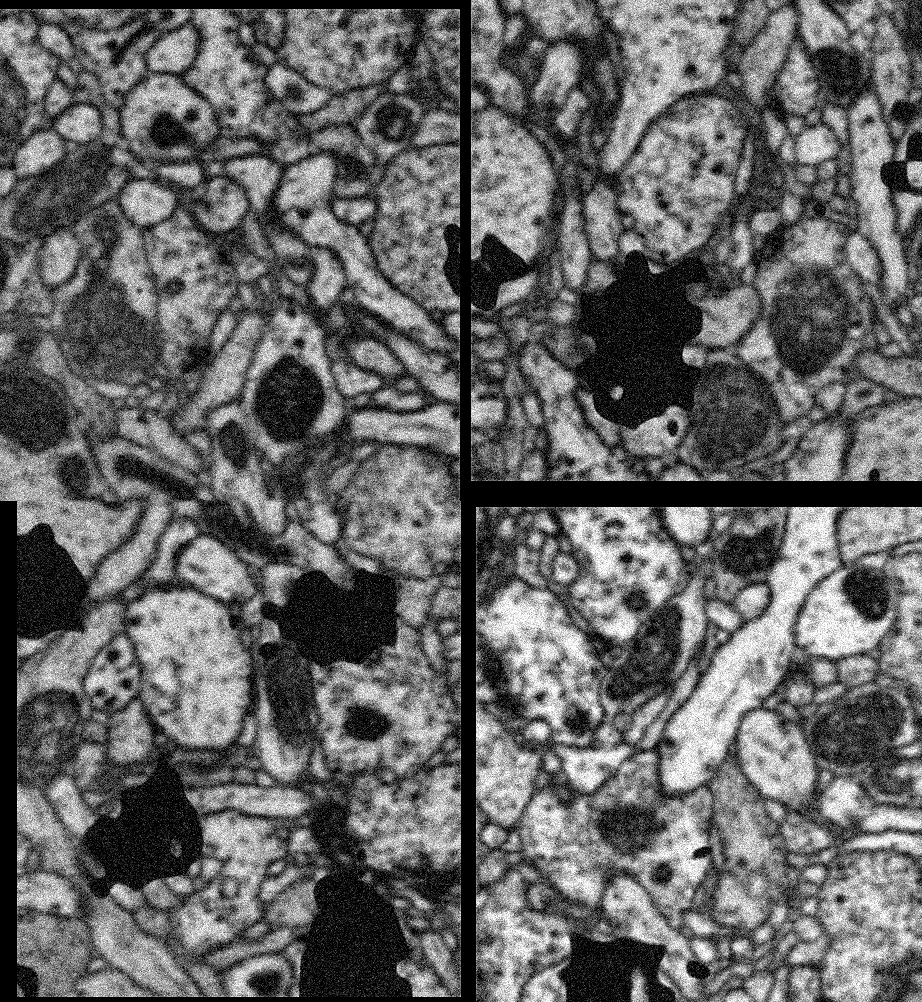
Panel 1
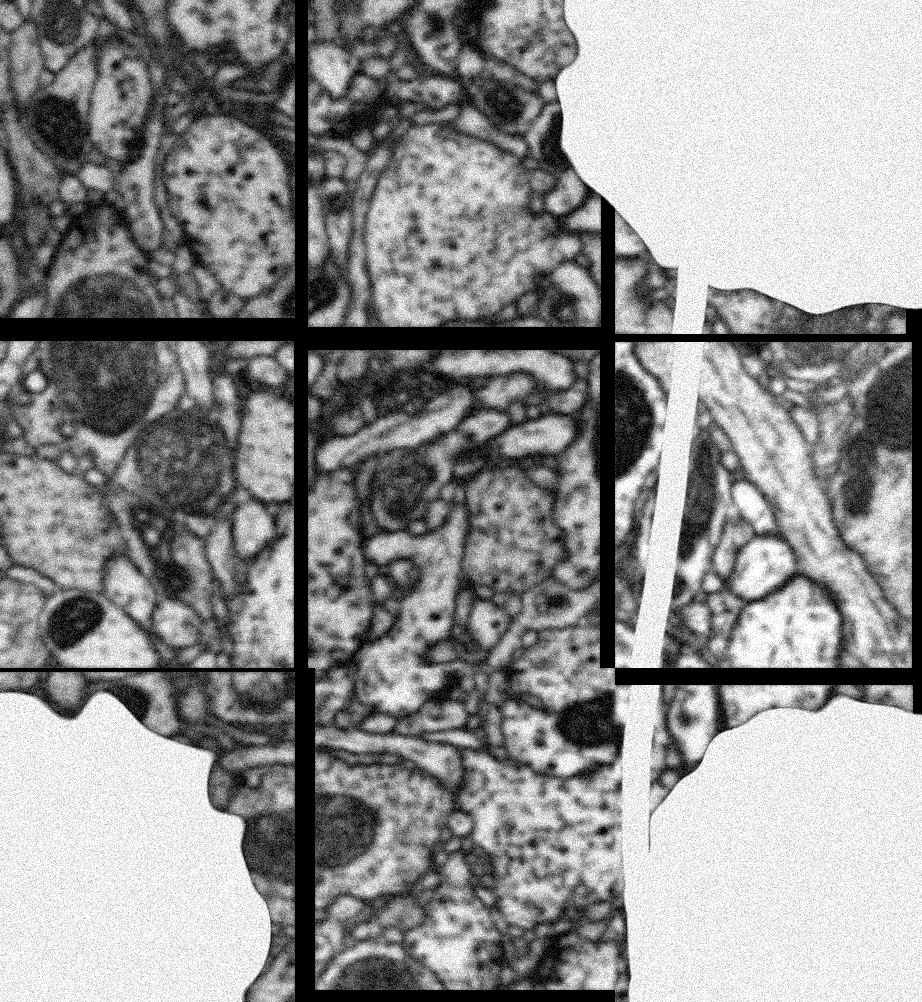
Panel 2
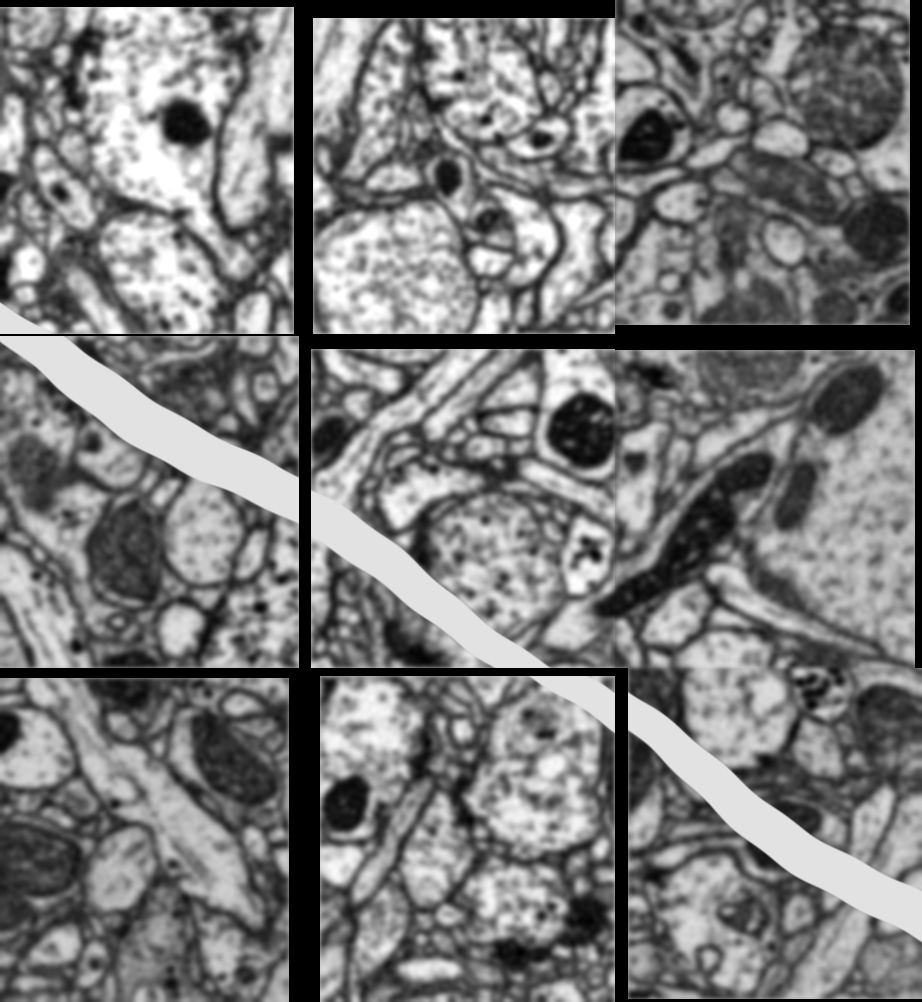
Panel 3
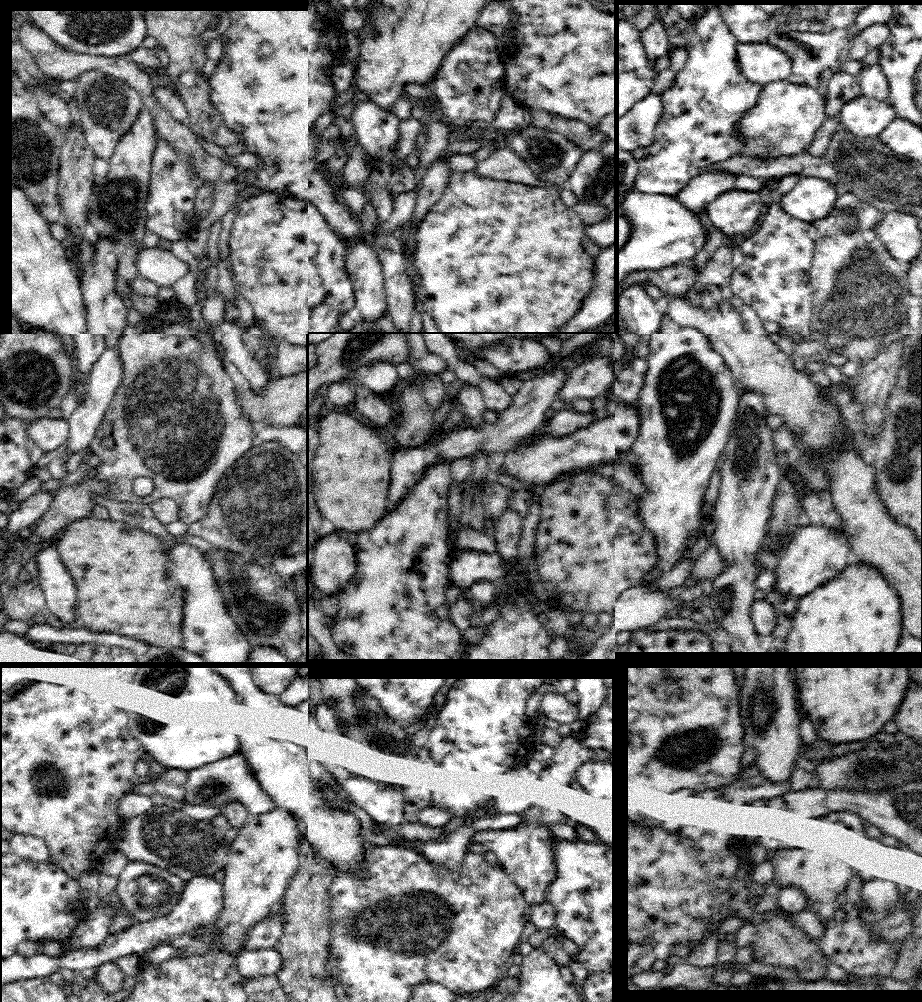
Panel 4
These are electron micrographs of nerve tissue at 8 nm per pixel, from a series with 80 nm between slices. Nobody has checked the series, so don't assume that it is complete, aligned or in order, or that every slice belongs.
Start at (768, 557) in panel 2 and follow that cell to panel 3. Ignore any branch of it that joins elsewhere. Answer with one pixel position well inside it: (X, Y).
(683, 615)

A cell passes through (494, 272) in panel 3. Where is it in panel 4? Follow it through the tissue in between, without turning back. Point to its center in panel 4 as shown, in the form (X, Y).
(606, 234)

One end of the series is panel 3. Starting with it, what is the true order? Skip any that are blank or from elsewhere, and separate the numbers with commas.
3, 1, 4, 2

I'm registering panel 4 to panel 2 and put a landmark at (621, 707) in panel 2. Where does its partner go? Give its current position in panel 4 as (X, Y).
(724, 706)

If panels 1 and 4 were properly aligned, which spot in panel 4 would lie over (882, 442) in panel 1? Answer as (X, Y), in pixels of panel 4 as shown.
(117, 559)

